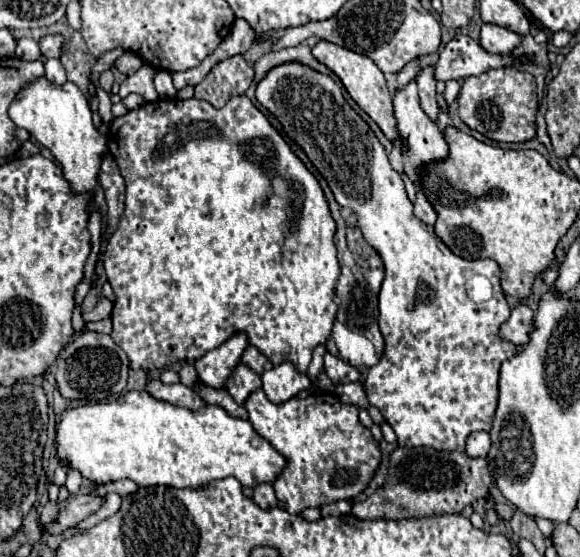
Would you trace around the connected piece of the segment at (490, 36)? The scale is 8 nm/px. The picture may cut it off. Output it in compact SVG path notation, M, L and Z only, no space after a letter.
M483 24L479 44L491 54L507 56L521 44L521 36L513 30L497 26L497 24Z

